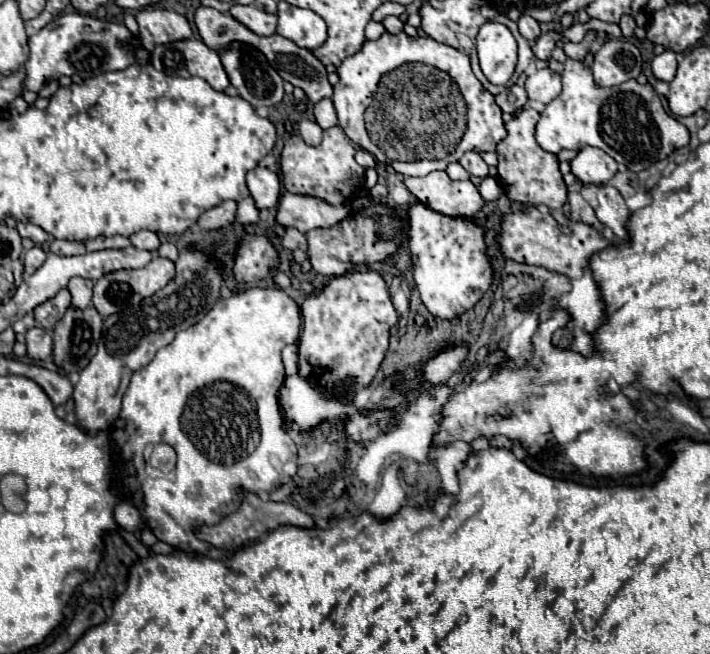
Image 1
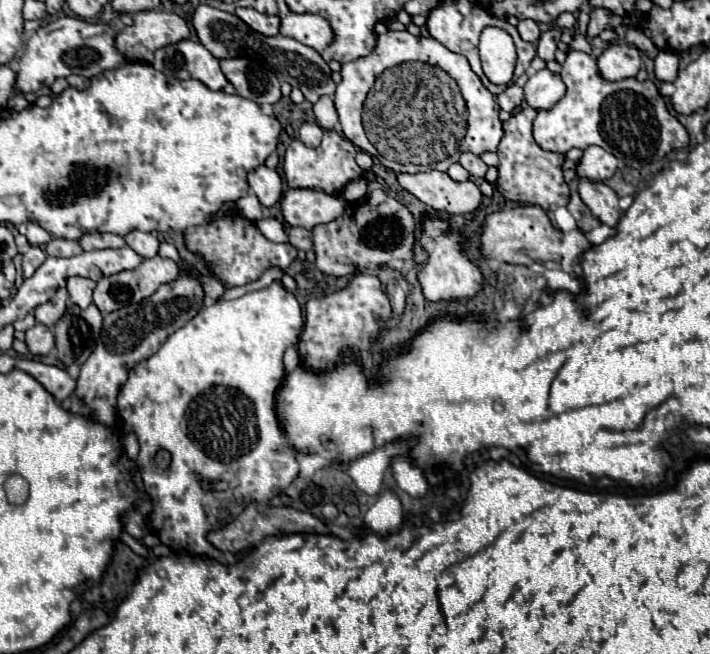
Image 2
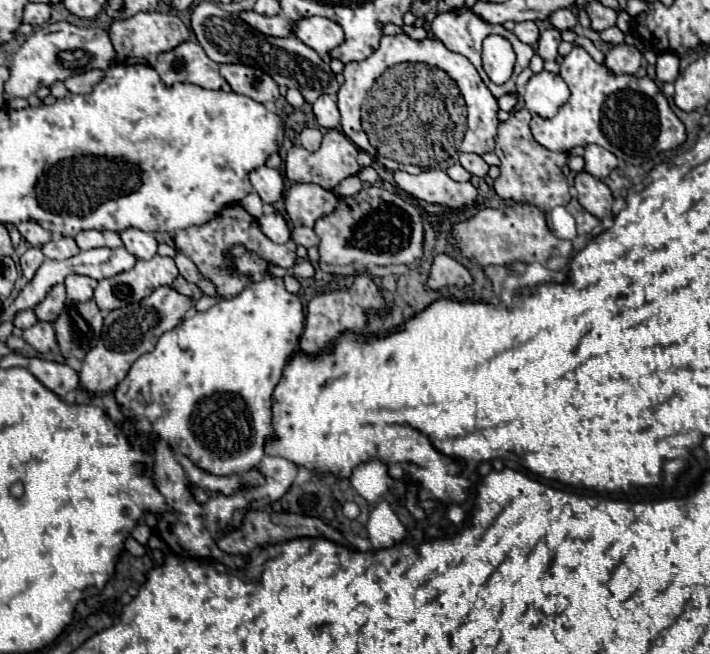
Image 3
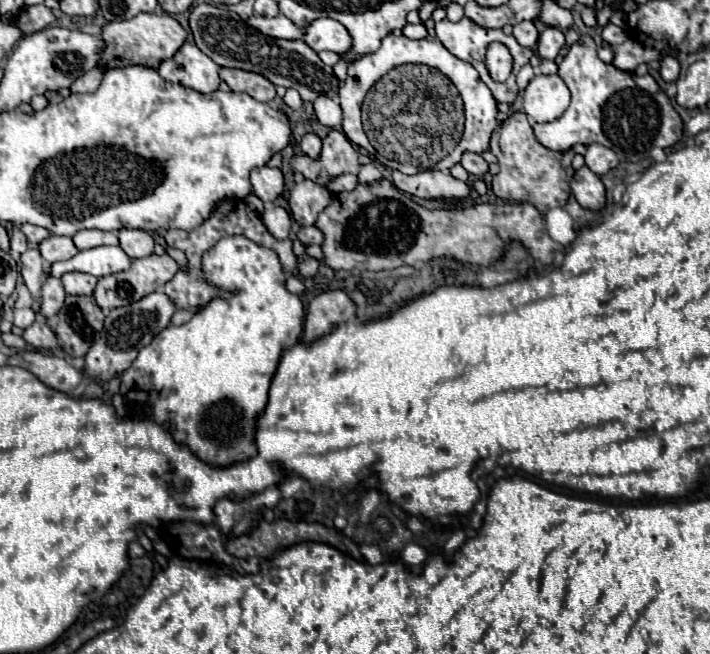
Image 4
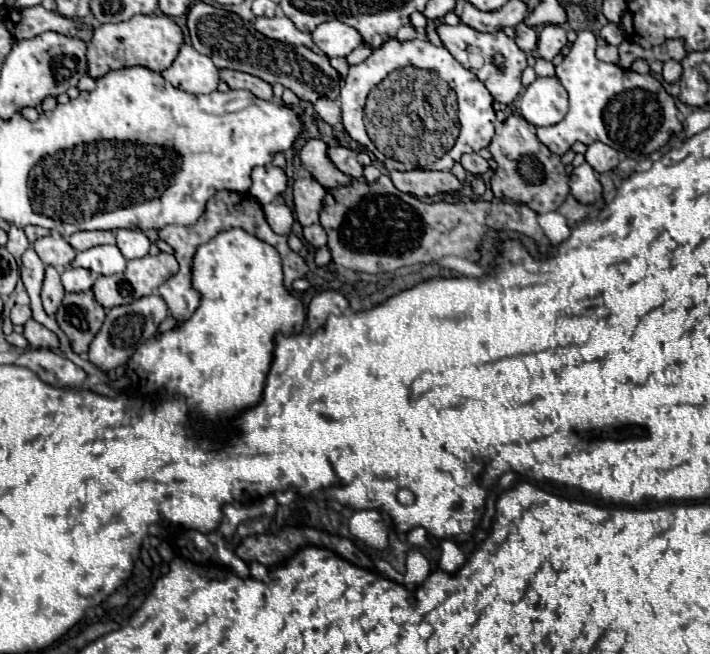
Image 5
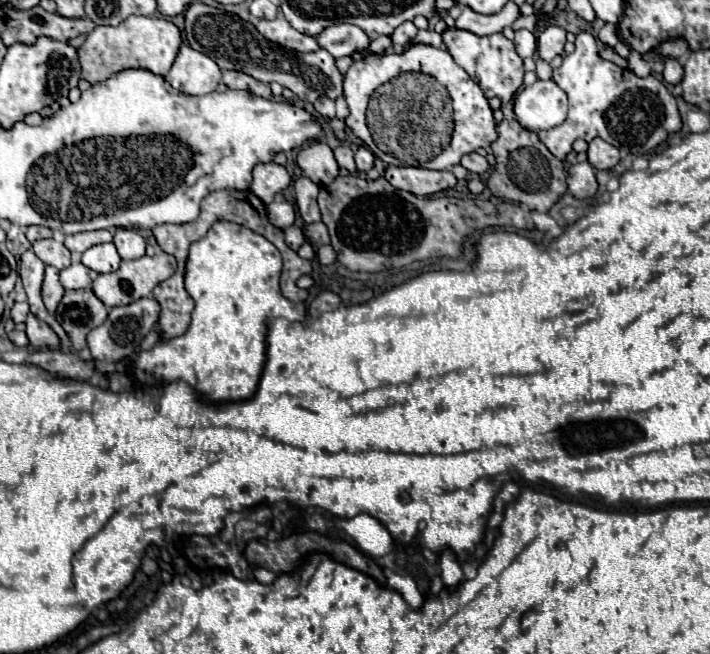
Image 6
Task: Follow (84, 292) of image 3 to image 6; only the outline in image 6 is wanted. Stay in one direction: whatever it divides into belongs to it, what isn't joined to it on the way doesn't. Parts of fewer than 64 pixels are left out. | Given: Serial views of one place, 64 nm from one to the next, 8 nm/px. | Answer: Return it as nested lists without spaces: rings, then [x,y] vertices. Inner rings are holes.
[[[74,258],[72,266],[68,266],[66,270],[60,272],[60,284],[66,288],[66,290],[78,290],[78,288],[88,288],[94,278],[98,274],[94,270],[90,270],[88,266],[84,266],[78,258]]]

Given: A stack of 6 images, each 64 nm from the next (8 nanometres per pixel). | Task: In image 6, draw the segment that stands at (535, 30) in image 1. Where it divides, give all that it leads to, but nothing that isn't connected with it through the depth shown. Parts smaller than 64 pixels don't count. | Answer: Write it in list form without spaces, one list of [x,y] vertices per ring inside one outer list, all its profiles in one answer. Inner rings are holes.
[[[518,30],[514,36],[514,46],[516,46],[516,54],[520,58],[532,56],[536,52],[536,38],[530,30]]]

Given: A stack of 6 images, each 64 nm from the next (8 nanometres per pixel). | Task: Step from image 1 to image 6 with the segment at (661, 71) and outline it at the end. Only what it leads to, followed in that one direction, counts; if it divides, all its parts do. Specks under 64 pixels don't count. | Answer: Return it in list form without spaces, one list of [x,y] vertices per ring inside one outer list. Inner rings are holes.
[[[668,58],[664,62],[664,80],[668,84],[678,84],[684,76],[684,68],[680,64],[680,60],[674,60],[674,58]]]

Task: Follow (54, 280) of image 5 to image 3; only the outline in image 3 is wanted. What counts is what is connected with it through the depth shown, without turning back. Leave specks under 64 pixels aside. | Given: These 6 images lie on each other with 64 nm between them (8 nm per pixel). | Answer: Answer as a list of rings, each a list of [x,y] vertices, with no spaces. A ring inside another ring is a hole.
[[[56,284],[52,286],[52,290],[46,294],[46,298],[34,308],[38,320],[44,320],[44,322],[54,322],[60,312],[64,310],[64,302],[66,302],[66,290],[64,290],[64,284]]]

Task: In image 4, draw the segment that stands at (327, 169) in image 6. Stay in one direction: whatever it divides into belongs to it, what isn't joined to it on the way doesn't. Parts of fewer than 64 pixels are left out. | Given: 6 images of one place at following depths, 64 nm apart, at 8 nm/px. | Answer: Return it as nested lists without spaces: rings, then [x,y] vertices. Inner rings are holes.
[[[306,134],[300,142],[300,150],[310,158],[318,158],[322,150],[322,140],[316,134]],[[340,174],[340,176],[332,178],[332,180],[326,184],[326,188],[328,188],[332,194],[336,194],[336,192],[350,192],[352,188],[356,188],[356,184],[358,184],[358,178],[356,178],[356,176],[352,176],[352,174]]]

